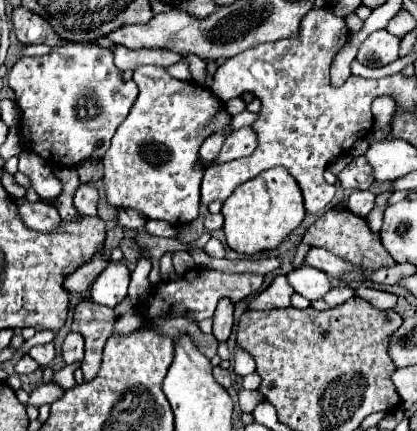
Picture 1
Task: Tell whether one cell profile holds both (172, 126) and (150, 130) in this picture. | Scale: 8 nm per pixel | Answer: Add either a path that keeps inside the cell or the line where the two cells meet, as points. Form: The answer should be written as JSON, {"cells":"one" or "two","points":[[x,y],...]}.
{"cells":"one","points":[[160,127]]}

